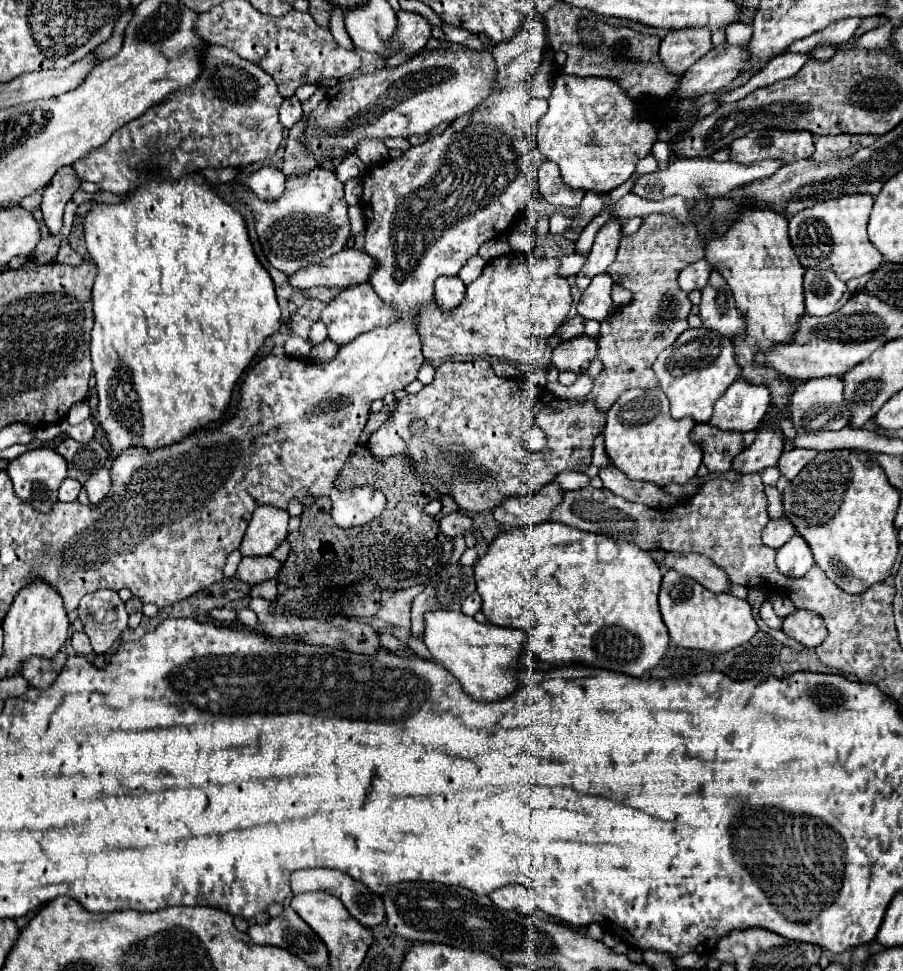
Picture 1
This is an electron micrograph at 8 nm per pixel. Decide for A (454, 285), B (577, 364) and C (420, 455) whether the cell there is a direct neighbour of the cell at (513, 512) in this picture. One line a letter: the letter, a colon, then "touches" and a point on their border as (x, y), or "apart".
A: apart
B: apart
C: touches (523, 496)

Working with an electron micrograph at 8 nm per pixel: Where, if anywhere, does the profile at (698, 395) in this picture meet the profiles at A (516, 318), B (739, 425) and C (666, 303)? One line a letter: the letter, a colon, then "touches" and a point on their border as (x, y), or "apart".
A: apart
B: touches (720, 397)
C: touches (665, 349)

